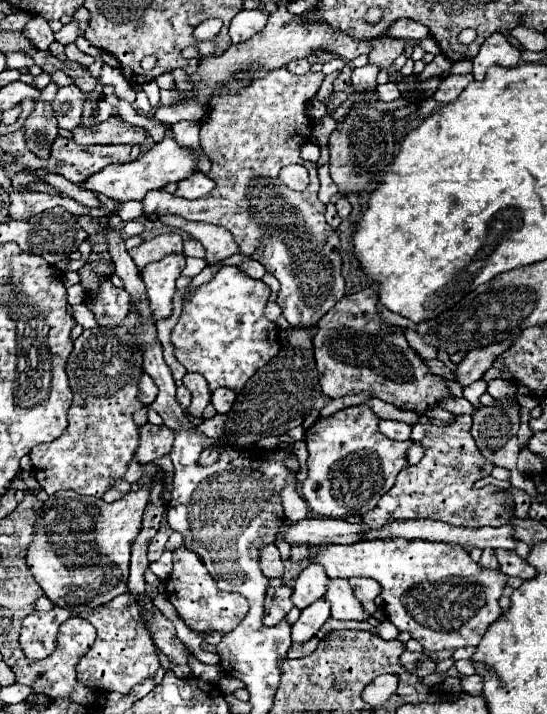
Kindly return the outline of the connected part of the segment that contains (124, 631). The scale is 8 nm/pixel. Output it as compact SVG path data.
M116 596L108 604L96 608L92 614L86 614L86 620L96 628L98 636L92 648L76 664L76 676L80 684L102 692L128 694L136 684L140 684L140 680L154 678L156 670L160 668L158 648L152 642L140 616L140 608L132 596Z

